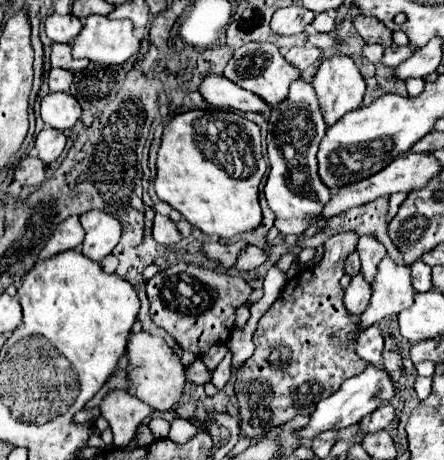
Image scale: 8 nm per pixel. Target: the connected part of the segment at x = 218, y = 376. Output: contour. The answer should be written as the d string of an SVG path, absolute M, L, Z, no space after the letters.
M230 350L223 358L222 362L217 366L212 379L212 384L218 389L222 390L226 383L229 381L231 376L231 358L232 353Z

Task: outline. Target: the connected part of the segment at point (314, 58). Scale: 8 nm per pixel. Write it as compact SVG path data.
M308 46L290 48L284 58L286 58L292 66L300 68L300 72L306 72L306 70L308 70L308 64L316 64L316 62L322 58L322 50L320 50L320 48L308 48Z

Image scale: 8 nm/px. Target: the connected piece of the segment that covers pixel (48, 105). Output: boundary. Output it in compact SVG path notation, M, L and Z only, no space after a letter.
M50 92L40 100L40 116L44 124L56 130L68 130L82 116L82 108L66 92Z

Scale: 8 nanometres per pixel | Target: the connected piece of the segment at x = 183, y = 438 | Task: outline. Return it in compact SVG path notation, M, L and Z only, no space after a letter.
M176 418L176 420L172 420L172 424L170 424L168 440L176 442L176 444L186 444L196 432L198 432L198 428L192 426L188 420L184 420L184 418Z

